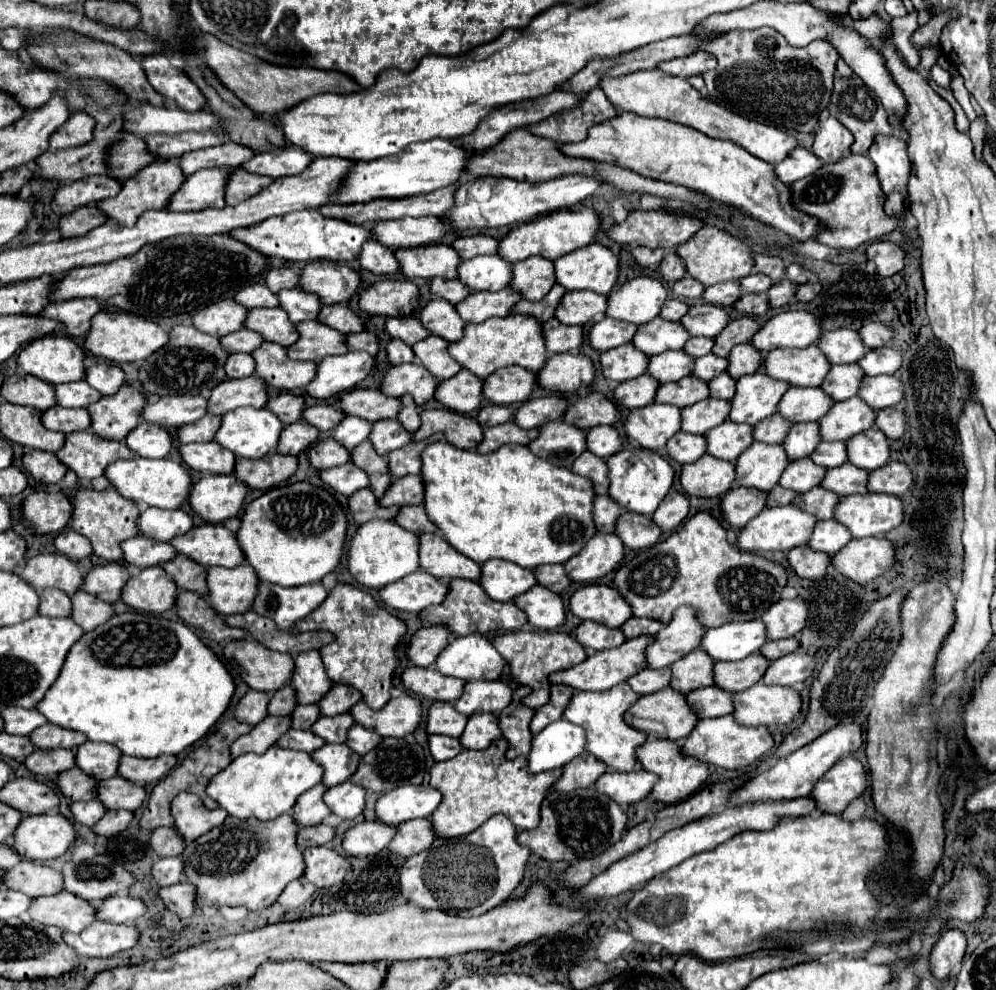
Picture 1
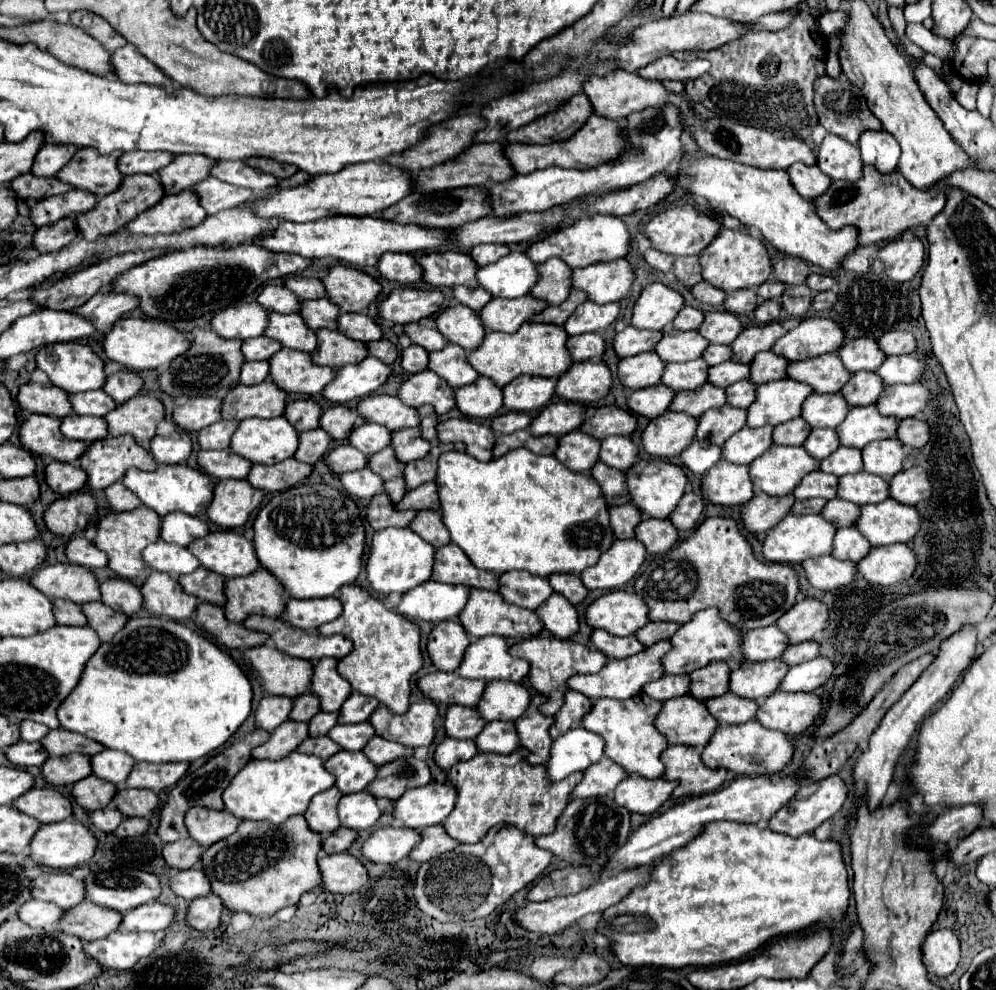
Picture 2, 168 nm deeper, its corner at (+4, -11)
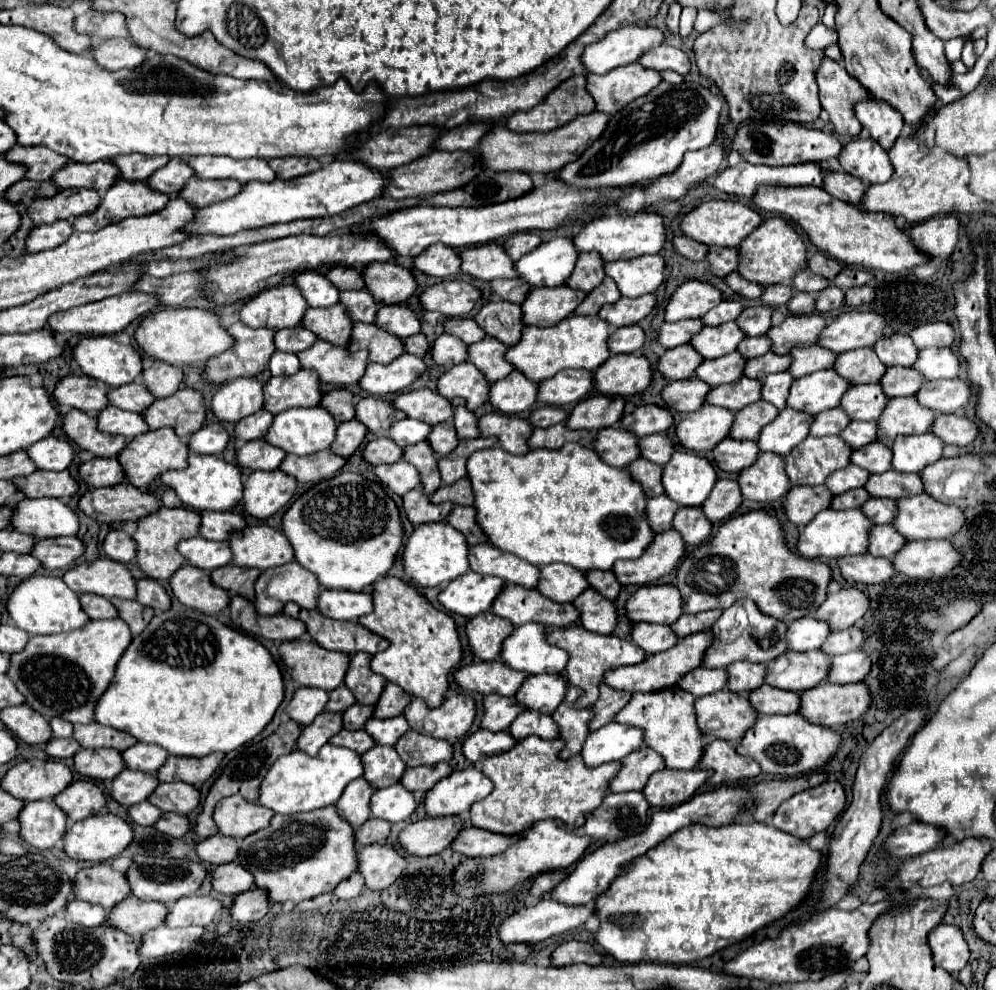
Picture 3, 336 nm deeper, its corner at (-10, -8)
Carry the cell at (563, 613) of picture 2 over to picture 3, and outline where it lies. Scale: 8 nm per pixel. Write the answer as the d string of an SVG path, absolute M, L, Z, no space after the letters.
M595 589L583 591L583 595L575 599L575 605L581 613L581 623L585 629L603 633L603 635L611 635L613 629L617 627L615 601L603 597Z

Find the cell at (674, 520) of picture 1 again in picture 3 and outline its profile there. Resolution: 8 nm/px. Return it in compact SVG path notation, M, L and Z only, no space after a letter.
M721 479L711 491L711 497L703 503L703 511L713 523L719 523L733 517L741 503L743 495L739 483L735 479Z

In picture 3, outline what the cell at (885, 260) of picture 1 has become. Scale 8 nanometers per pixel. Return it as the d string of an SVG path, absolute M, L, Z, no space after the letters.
M943 215L943 217L933 217L923 223L917 223L911 229L911 239L913 243L923 249L935 263L941 263L947 259L959 239L959 219L955 215Z

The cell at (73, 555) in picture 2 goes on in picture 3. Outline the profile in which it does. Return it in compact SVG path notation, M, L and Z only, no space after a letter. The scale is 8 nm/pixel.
M119 527L119 529L109 531L109 535L105 537L103 551L107 557L111 557L119 563L129 563L137 557L137 543L133 541L133 537L127 531L123 531Z

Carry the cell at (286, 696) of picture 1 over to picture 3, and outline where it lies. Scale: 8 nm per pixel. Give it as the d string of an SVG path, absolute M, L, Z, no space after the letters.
M341 685L339 689L335 689L335 691L331 691L329 693L329 703L327 703L327 711L333 711L333 713L343 713L343 711L347 711L351 705L355 705L357 703L357 699L355 699L355 695L345 687L345 685Z

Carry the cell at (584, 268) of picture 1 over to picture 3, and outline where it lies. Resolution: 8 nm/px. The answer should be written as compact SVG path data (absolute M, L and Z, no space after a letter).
M643 255L605 265L607 275L615 279L621 295L641 297L655 293L665 279L665 261L661 255Z

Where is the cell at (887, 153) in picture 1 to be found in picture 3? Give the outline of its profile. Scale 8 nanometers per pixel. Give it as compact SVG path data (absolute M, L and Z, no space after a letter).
M867 99L855 103L855 117L865 127L869 137L877 139L883 149L891 149L895 139L903 131L903 117L899 111L895 111L887 101L879 99Z

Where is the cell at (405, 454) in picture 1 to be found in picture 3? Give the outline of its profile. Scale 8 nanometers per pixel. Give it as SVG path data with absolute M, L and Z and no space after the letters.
M479 437L479 439L461 439L457 449L439 459L439 469L443 473L443 483L451 485L459 479L463 479L467 475L467 459L473 451L481 451L481 449L489 449L489 447L497 447L499 439L497 437Z

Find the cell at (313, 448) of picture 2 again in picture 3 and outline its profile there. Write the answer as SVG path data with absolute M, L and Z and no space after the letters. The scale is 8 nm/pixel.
M357 419L339 423L339 433L335 437L335 445L331 445L331 451L343 457L351 457L359 449L359 445L365 441L367 433L369 433L367 427Z

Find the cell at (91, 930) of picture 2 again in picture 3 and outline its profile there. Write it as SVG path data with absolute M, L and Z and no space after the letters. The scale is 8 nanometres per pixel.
M131 895L127 897L127 901L121 901L119 905L115 905L115 909L109 911L107 925L123 929L125 933L131 933L131 937L141 937L143 933L161 927L167 915L167 905L159 901L143 901Z

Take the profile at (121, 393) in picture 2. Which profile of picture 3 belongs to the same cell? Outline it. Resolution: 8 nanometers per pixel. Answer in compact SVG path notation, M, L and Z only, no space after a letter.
M155 361L143 371L143 381L157 397L169 397L183 383L183 369L165 361Z

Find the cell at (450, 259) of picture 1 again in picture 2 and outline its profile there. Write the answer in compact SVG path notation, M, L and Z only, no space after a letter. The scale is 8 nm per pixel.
M443 250L443 252L431 252L417 258L417 264L423 268L423 282L431 286L467 286L475 288L475 272L477 266L469 256L461 250Z

